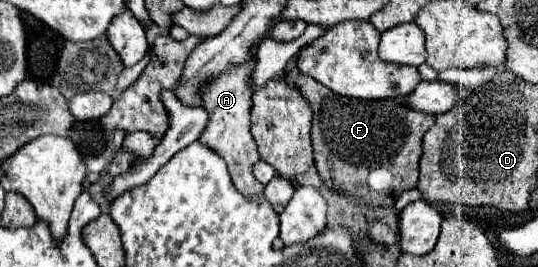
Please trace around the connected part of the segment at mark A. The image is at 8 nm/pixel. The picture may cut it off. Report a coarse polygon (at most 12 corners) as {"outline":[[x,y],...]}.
{"outline":[[257,47],[203,85],[199,141],[241,193],[263,193],[251,135]]}

